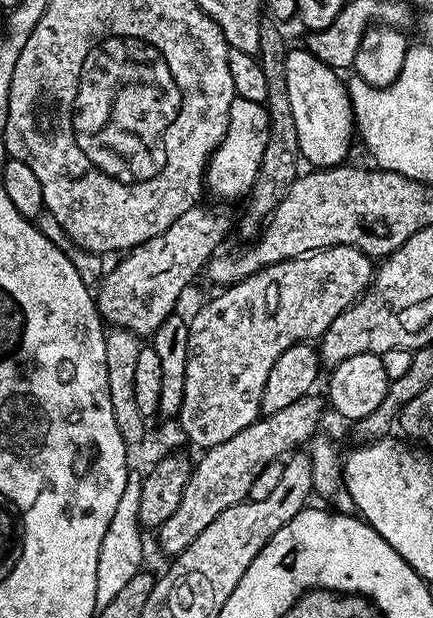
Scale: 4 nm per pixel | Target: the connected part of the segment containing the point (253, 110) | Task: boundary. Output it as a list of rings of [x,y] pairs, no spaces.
[[[236,99],[230,105],[228,114],[228,124],[226,133],[222,137],[220,144],[212,151],[212,156],[208,158],[208,169],[206,172],[206,191],[210,196],[217,195],[217,200],[228,201],[224,199],[243,200],[254,185],[254,177],[258,177],[258,169],[262,165],[262,152],[266,149],[266,137],[268,136],[268,117],[265,104],[258,101],[246,101],[245,99]]]

